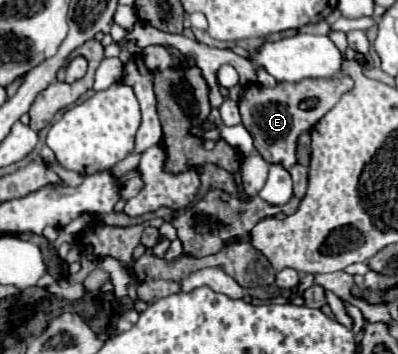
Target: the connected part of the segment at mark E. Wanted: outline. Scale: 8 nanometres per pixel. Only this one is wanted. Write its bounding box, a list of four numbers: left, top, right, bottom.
[239,76,353,198]

